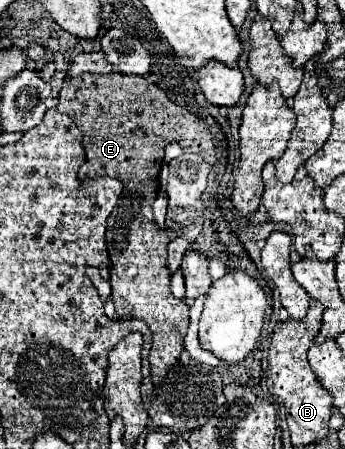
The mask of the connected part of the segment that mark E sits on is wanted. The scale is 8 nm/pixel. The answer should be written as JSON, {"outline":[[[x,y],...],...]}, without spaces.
{"outline":[[[81,74],[79,78],[67,78],[63,82],[57,110],[71,116],[83,134],[87,162],[81,166],[79,174],[85,174],[85,178],[113,176],[123,182],[117,206],[107,218],[107,250],[111,256],[109,282],[117,316],[121,320],[143,320],[153,334],[151,378],[159,388],[183,352],[183,338],[189,326],[189,306],[169,290],[169,238],[165,230],[157,230],[151,210],[159,188],[163,148],[175,142],[175,126],[167,126],[167,122],[179,114],[179,104],[171,102],[167,94],[145,76]]]}

